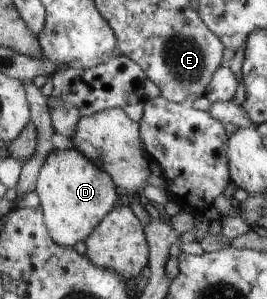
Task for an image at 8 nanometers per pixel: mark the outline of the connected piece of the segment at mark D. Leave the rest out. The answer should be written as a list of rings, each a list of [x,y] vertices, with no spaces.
[[[74,147],[54,149],[48,154],[40,169],[35,190],[49,234],[54,242],[70,248],[74,248],[78,242],[84,242],[112,212],[118,200],[113,178]]]

